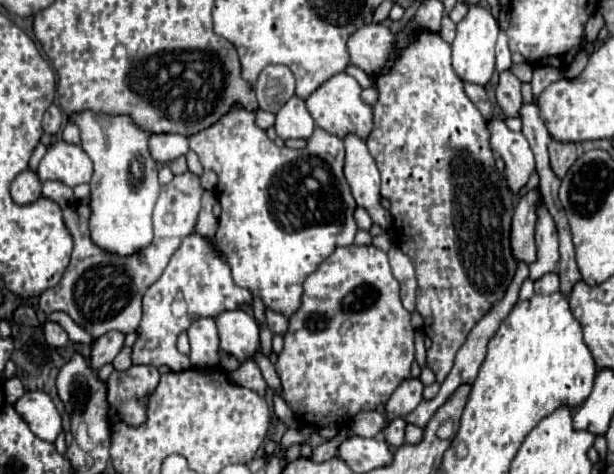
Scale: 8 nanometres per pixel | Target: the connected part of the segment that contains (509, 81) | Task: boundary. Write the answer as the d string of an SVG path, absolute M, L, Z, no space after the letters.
M511 70L501 72L495 96L497 96L497 104L501 106L505 116L517 116L519 108L523 104L523 100L521 100L521 80Z

